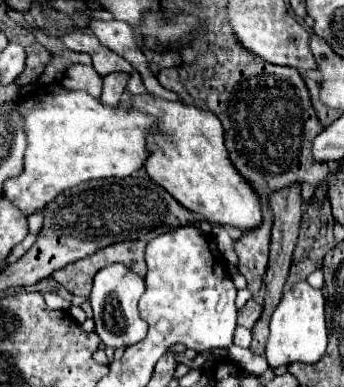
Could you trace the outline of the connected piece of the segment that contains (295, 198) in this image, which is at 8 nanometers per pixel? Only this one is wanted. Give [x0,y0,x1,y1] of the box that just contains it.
[251,187,303,353]

